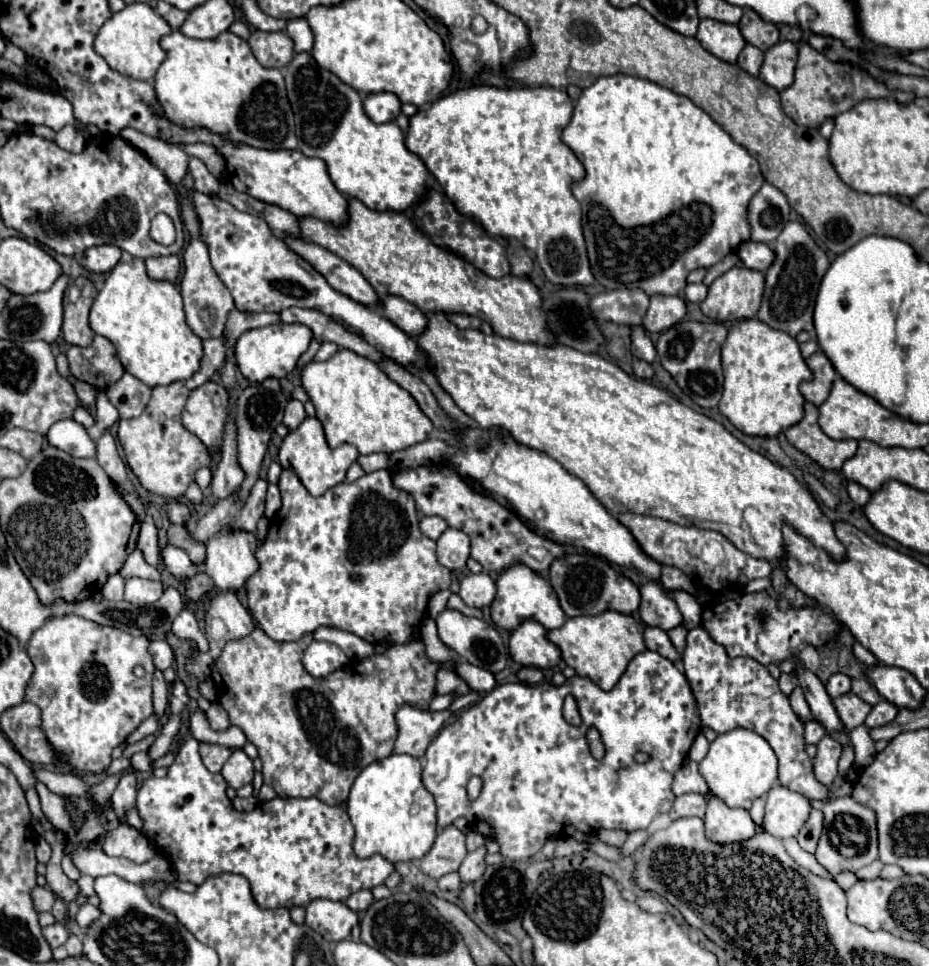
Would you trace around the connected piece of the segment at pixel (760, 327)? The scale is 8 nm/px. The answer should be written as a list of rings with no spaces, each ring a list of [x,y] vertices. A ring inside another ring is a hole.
[[[740,320],[730,326],[728,338],[722,344],[722,370],[724,370],[724,394],[718,404],[720,412],[744,434],[750,436],[776,436],[794,426],[804,416],[804,396],[800,384],[812,380],[812,372],[800,354],[798,342],[786,332],[778,332],[762,324],[760,320]]]

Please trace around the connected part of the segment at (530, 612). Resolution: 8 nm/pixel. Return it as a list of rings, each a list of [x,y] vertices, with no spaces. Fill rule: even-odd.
[[[516,564],[514,568],[504,570],[498,576],[496,586],[498,586],[498,594],[496,594],[496,598],[494,598],[492,606],[490,606],[492,620],[494,620],[496,626],[512,632],[524,620],[536,620],[544,628],[554,630],[554,628],[560,628],[566,622],[566,614],[562,612],[560,602],[558,602],[558,596],[552,590],[552,586],[544,578],[540,578],[534,570],[530,570],[528,566]]]

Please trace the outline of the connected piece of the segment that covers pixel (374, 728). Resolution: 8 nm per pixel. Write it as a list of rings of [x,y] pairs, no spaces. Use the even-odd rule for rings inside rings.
[[[254,626],[248,636],[242,640],[230,640],[230,644],[222,648],[222,654],[212,668],[212,682],[216,698],[230,714],[232,724],[240,726],[246,738],[258,748],[264,784],[272,786],[280,798],[316,796],[324,804],[342,806],[348,800],[350,786],[362,768],[392,754],[398,736],[394,712],[398,712],[402,704],[428,710],[432,698],[436,696],[438,670],[454,672],[456,662],[430,660],[426,656],[422,636],[416,634],[406,644],[392,644],[384,654],[372,654],[364,660],[350,662],[330,676],[314,678],[302,664],[302,656],[310,640],[314,640],[312,634],[306,634],[296,642],[276,642],[268,638],[260,626]]]

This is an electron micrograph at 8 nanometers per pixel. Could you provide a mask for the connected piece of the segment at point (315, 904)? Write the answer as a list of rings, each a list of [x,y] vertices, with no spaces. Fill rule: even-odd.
[[[312,900],[306,908],[306,924],[320,932],[324,940],[340,942],[350,936],[350,930],[358,924],[358,916],[344,902]]]

